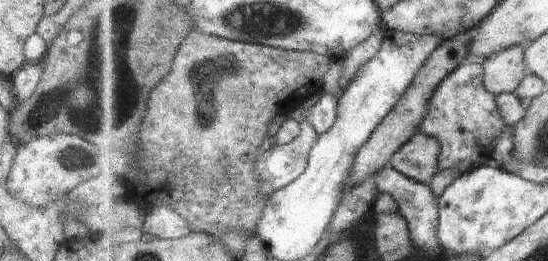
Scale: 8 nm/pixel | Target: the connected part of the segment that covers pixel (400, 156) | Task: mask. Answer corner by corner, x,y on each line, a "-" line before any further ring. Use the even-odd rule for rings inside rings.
420,132
392,157
390,166
406,176
430,184
440,171
442,151
437,136

